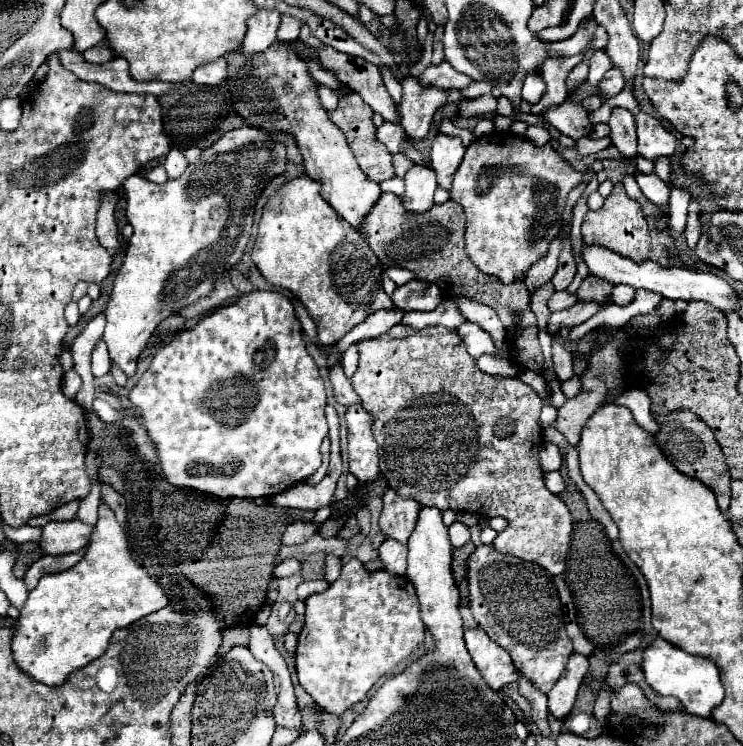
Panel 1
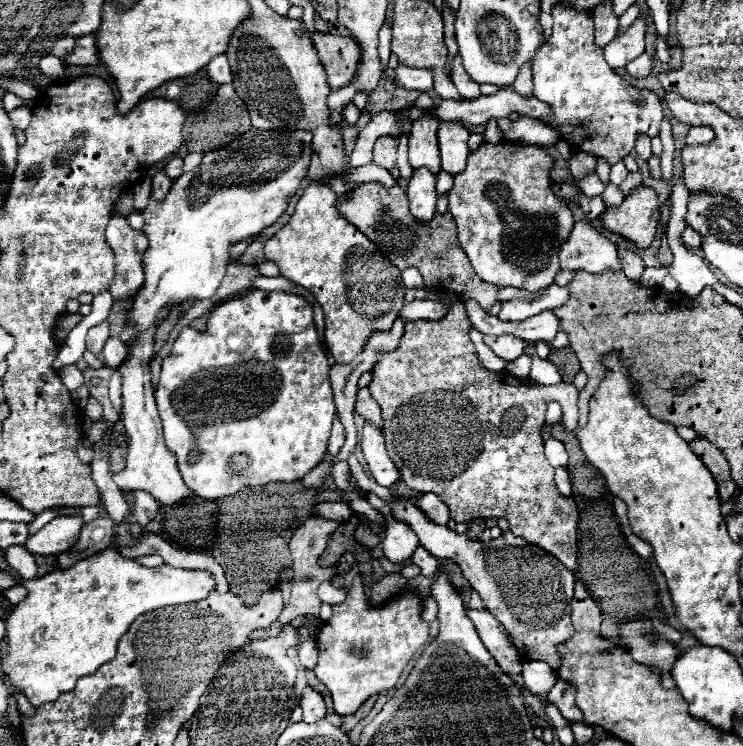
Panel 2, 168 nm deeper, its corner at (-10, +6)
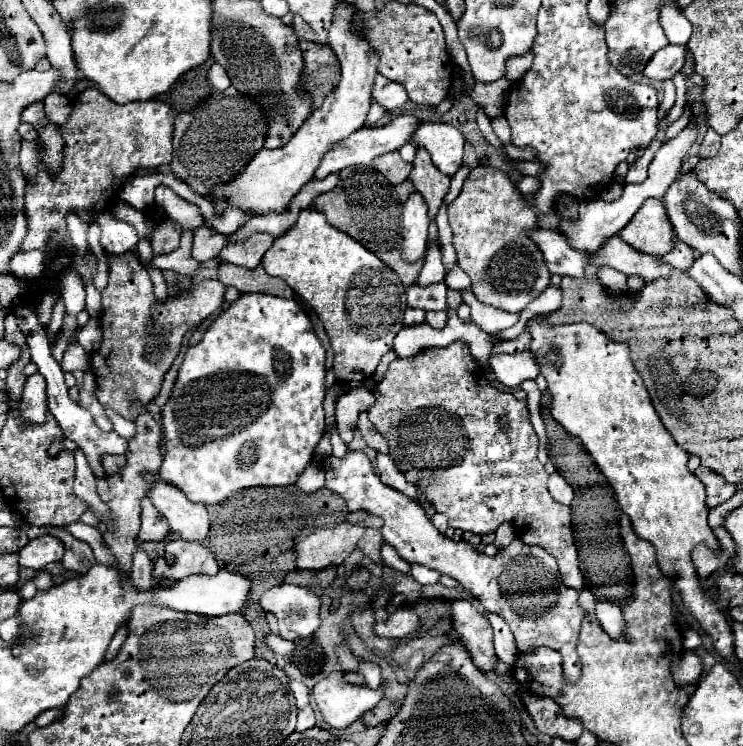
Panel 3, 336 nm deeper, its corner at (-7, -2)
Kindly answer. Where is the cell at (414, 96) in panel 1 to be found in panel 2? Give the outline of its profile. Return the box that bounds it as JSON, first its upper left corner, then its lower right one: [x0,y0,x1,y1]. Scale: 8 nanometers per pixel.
[409,110,441,174]

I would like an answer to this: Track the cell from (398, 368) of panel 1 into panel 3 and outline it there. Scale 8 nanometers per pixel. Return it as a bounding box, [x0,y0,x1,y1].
[368,340,586,590]

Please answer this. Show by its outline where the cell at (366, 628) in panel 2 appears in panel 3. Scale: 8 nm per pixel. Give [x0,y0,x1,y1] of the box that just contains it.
[312,672,384,728]

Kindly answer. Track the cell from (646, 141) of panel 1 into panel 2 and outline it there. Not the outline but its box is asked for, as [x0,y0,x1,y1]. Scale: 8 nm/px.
[533,6,663,164]

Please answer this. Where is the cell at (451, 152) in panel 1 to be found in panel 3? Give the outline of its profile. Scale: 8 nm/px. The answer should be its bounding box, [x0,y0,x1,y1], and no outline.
[412,120,466,176]

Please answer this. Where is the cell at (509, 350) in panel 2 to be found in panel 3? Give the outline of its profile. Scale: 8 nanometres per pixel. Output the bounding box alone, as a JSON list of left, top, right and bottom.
[490,352,540,388]

